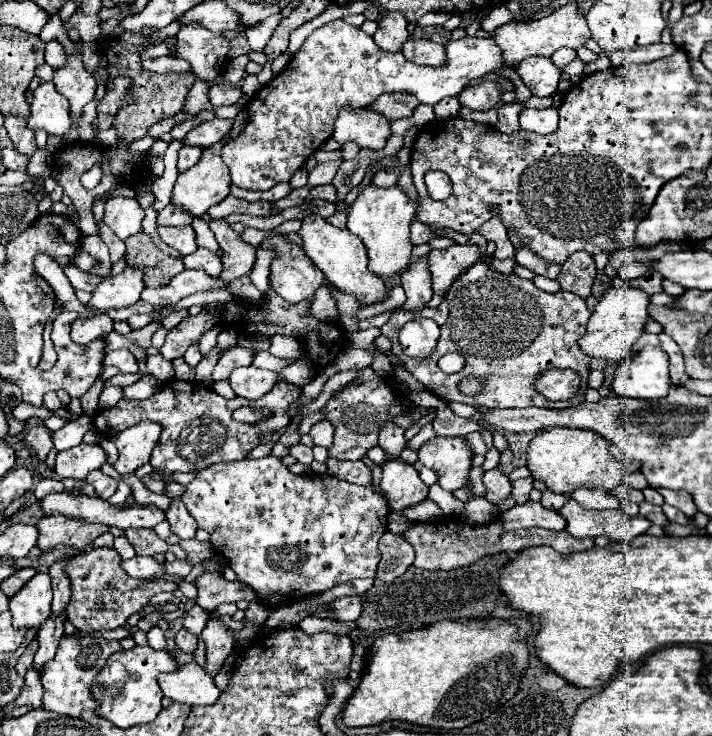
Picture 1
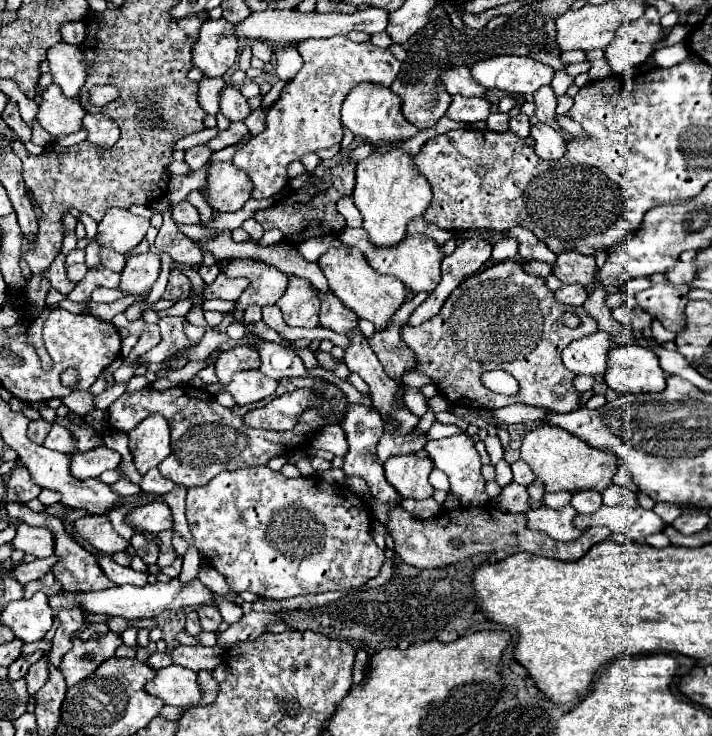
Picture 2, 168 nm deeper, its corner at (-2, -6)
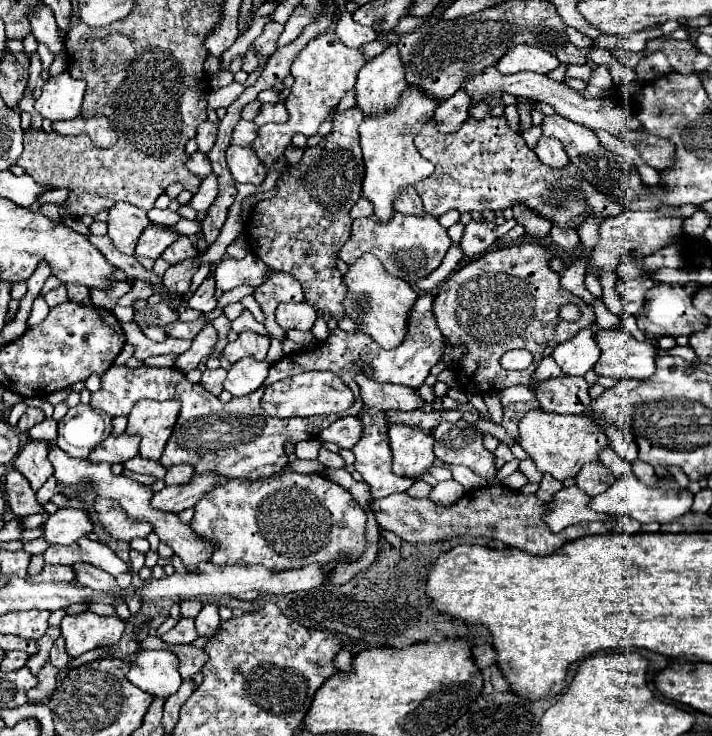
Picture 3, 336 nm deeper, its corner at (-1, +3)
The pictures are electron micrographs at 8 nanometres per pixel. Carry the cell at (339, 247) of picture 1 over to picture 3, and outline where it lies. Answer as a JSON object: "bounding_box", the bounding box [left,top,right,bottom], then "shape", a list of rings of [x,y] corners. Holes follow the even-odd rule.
{"bounding_box":[343,253,417,349],"shape":[[[365,253],[359,261],[355,261],[343,281],[347,285],[347,297],[343,301],[343,307],[347,317],[359,323],[357,331],[369,335],[383,349],[395,349],[397,345],[401,345],[407,335],[409,311],[417,299],[413,287],[403,279],[387,275],[381,261],[377,261],[377,257],[371,253]]]}

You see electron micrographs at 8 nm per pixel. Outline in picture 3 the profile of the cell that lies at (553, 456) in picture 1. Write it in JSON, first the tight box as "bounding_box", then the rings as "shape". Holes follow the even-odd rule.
{"bounding_box":[519,409,609,481],"shape":[[[541,409],[527,411],[519,421],[519,445],[535,461],[537,469],[563,481],[575,477],[589,461],[599,461],[599,451],[609,445],[603,425],[593,415],[557,415]]]}

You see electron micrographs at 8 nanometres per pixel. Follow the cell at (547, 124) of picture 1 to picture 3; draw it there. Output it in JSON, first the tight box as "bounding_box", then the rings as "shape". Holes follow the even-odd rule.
{"bounding_box":[535,137,569,169],"shape":[[[541,137],[535,153],[539,155],[541,163],[545,163],[553,169],[563,169],[569,165],[569,157],[567,157],[563,145],[559,145],[559,141],[553,141],[551,137]]]}

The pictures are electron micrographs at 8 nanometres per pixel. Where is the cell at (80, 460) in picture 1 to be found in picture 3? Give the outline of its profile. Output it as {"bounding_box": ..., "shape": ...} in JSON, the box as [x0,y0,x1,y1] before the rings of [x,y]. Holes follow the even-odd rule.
{"bounding_box":[91,433,139,463],"shape":[[[123,433],[123,435],[111,435],[107,437],[107,441],[103,441],[101,445],[97,445],[93,451],[91,451],[91,461],[105,461],[105,463],[123,463],[131,457],[137,455],[137,449],[139,449],[139,437],[137,435],[129,435],[129,433]]]}

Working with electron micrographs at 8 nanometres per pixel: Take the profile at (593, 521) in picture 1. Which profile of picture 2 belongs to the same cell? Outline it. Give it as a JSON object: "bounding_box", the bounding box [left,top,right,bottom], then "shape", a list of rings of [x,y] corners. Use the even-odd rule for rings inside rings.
{"bounding_box":[574,506,664,544],"shape":[[[602,506],[594,514],[576,514],[574,526],[578,530],[606,526],[610,532],[620,532],[632,542],[642,544],[650,534],[656,534],[664,528],[664,520],[652,510],[644,508],[628,510],[628,506]]]}

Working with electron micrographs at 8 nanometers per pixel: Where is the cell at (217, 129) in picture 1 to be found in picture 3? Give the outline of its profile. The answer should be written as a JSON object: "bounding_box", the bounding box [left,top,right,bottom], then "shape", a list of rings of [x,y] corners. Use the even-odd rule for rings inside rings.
{"bounding_box":[231,119,259,147],"shape":[[[241,119],[241,121],[237,123],[237,127],[235,127],[235,131],[233,131],[231,143],[241,145],[241,147],[249,147],[249,145],[255,141],[257,133],[259,133],[259,127],[257,127],[255,123]]]}

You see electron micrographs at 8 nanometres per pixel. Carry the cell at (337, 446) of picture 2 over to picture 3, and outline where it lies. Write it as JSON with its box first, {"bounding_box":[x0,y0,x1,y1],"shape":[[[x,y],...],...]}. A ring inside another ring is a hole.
{"bounding_box":[319,417,363,449],"shape":[[[341,417],[333,425],[323,429],[319,437],[323,441],[337,443],[343,449],[353,449],[355,443],[361,439],[361,435],[363,435],[363,423],[359,417]]]}

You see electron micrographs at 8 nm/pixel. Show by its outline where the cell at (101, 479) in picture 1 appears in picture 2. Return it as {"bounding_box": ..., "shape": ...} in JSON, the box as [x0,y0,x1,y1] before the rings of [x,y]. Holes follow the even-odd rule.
{"bounding_box":[110,480,140,496],"shape":[[[130,480],[116,482],[116,484],[112,484],[110,488],[112,488],[112,492],[118,494],[118,496],[128,496],[128,494],[138,494],[138,492],[140,492],[140,488],[138,488],[136,484],[132,484]]]}

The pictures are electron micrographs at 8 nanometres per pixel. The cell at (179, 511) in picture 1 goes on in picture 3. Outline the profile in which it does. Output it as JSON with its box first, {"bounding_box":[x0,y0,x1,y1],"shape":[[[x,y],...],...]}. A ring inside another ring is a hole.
{"bounding_box":[165,465,195,485],"shape":[[[173,465],[167,469],[167,475],[165,475],[165,483],[167,485],[173,485],[173,483],[187,483],[191,477],[193,477],[195,469],[193,465]]]}

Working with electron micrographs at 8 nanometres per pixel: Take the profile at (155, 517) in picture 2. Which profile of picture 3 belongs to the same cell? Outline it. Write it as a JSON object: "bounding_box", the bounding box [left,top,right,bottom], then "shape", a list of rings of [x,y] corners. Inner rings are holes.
{"bounding_box":[153,471,229,513],"shape":[[[207,471],[201,475],[193,475],[193,479],[185,485],[171,485],[165,487],[163,491],[155,493],[153,497],[153,507],[171,511],[171,513],[181,513],[187,507],[193,507],[205,493],[209,493],[217,485],[225,485],[229,479],[219,475],[217,471]]]}

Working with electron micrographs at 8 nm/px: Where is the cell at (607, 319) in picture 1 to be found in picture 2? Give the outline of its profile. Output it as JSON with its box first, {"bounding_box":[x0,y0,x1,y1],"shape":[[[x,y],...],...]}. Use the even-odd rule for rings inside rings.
{"bounding_box":[562,330,614,374],"shape":[[[598,330],[592,336],[568,344],[562,352],[562,362],[576,374],[604,374],[608,370],[608,352],[614,346],[612,336]]]}

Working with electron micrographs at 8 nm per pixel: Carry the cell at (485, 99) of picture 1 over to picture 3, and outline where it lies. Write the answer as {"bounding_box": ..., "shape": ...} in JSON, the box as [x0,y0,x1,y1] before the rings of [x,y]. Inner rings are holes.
{"bounding_box":[433,89,471,133],"shape":[[[459,89],[453,97],[441,101],[433,115],[433,119],[437,121],[437,131],[455,133],[457,127],[461,127],[463,121],[467,121],[469,105],[471,105],[471,97],[463,89]]]}

